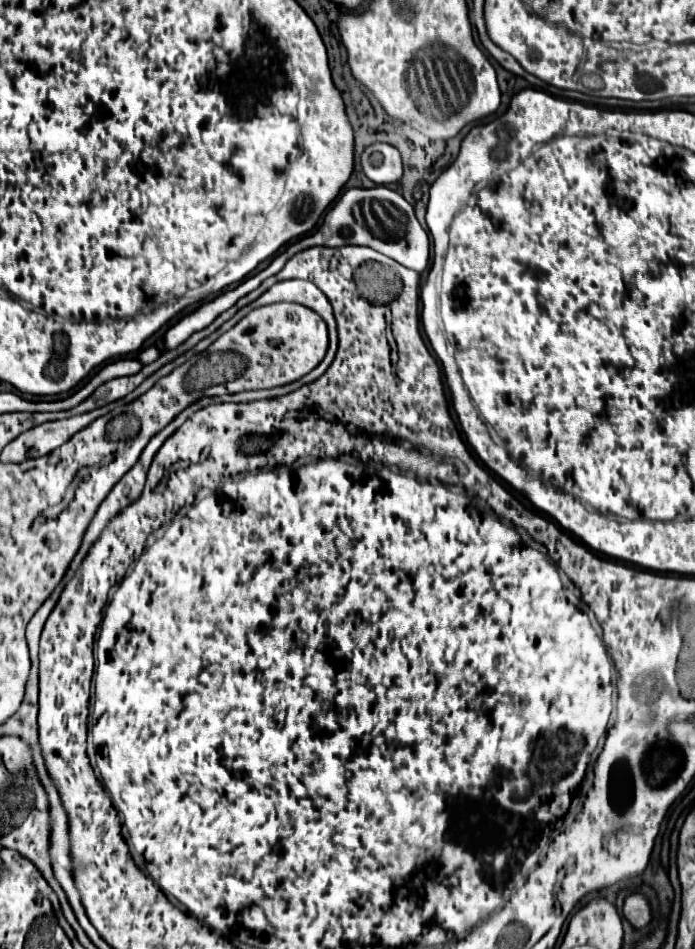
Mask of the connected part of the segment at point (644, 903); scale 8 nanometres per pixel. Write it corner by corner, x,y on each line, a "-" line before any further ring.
633,893
625,899
623,915
633,923
633,927
645,927
647,923
653,920
653,913
648,899
639,893

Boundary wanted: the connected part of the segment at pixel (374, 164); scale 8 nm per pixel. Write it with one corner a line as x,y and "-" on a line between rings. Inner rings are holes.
387,143
369,145
361,153
361,167
363,167
363,173
377,185
395,183
403,175
401,155
395,147

